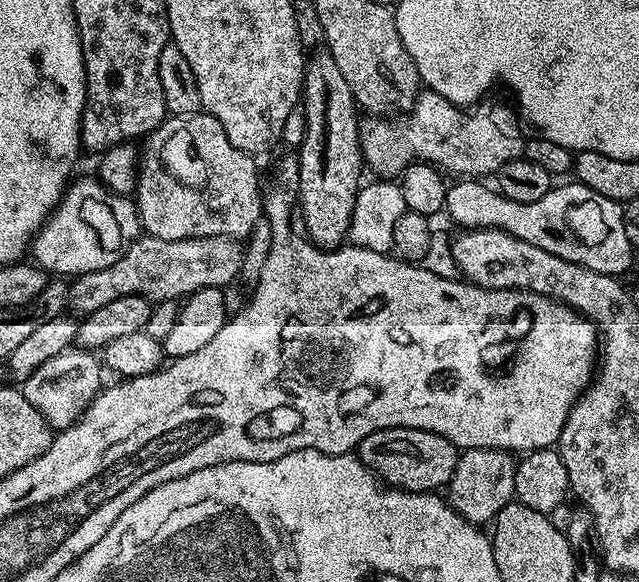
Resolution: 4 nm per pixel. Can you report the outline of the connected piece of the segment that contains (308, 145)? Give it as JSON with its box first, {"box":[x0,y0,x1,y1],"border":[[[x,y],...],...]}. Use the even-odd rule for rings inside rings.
{"box":[296,52,364,248],"border":[[[318,52],[313,59],[312,57],[306,63],[306,75],[302,81],[302,97],[300,99],[300,109],[304,117],[306,117],[306,127],[304,128],[303,142],[301,146],[297,147],[296,157],[298,160],[298,180],[296,183],[296,206],[297,209],[302,209],[302,226],[305,237],[313,242],[316,246],[323,248],[337,248],[347,241],[347,234],[350,228],[350,221],[353,216],[353,205],[356,204],[356,198],[360,187],[360,180],[362,170],[364,171],[364,159],[362,156],[362,139],[360,137],[360,107],[354,101],[354,93],[348,84],[348,80],[344,80],[344,72],[340,72],[340,67],[336,65],[336,60],[332,60],[332,56],[328,52]]]}

